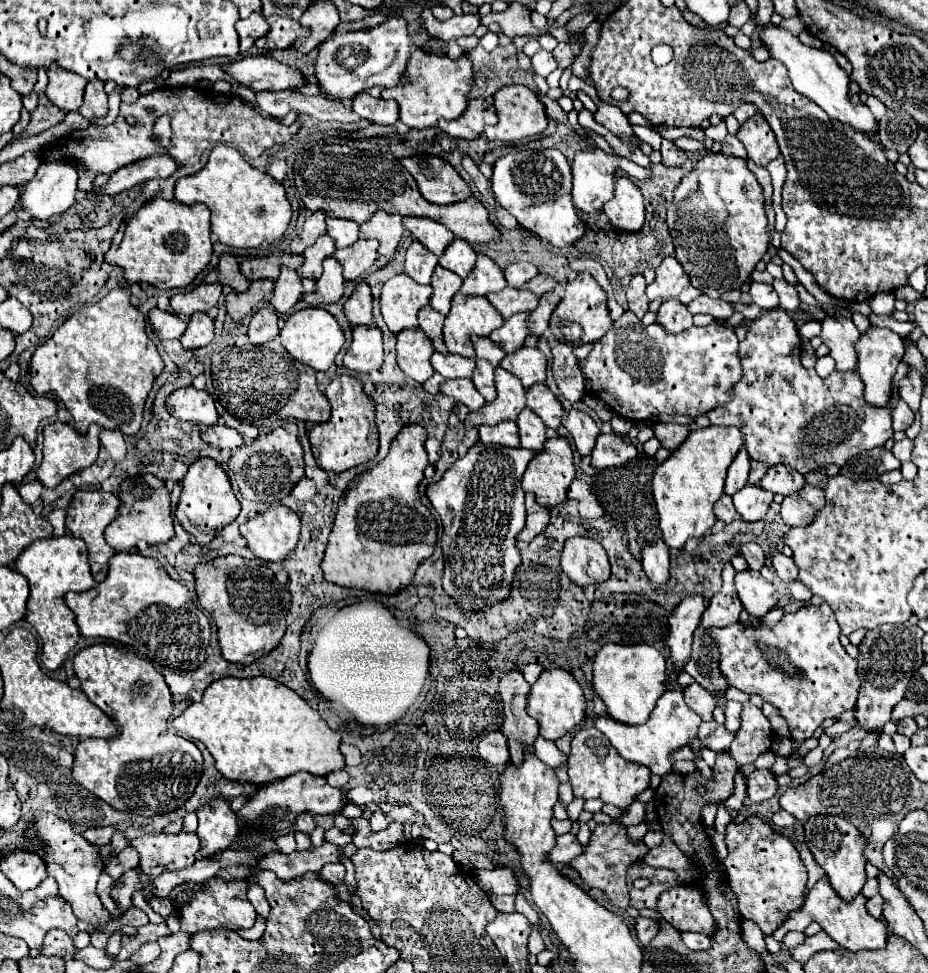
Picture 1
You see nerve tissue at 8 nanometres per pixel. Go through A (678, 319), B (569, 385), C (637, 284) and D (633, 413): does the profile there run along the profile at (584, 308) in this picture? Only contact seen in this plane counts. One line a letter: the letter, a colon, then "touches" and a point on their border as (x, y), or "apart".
A: apart
B: touches (565, 343)
C: apart
D: touches (605, 333)

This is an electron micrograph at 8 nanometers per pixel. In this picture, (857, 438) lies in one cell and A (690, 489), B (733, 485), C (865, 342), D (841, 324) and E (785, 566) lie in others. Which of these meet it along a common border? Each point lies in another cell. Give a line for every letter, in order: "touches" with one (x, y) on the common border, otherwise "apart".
A: touches (733, 426)
B: touches (747, 452)
C: touches (864, 396)
D: touches (845, 371)
E: apart

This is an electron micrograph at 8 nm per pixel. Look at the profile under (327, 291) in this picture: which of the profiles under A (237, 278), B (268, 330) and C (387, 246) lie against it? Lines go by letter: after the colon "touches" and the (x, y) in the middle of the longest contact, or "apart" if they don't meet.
A: apart
B: apart
C: apart

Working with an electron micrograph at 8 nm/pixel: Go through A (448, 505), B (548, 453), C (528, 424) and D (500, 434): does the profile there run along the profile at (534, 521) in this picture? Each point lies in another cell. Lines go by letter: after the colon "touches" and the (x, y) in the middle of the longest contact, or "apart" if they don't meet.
A: touches (526, 516)
B: touches (536, 500)
C: apart
D: apart

